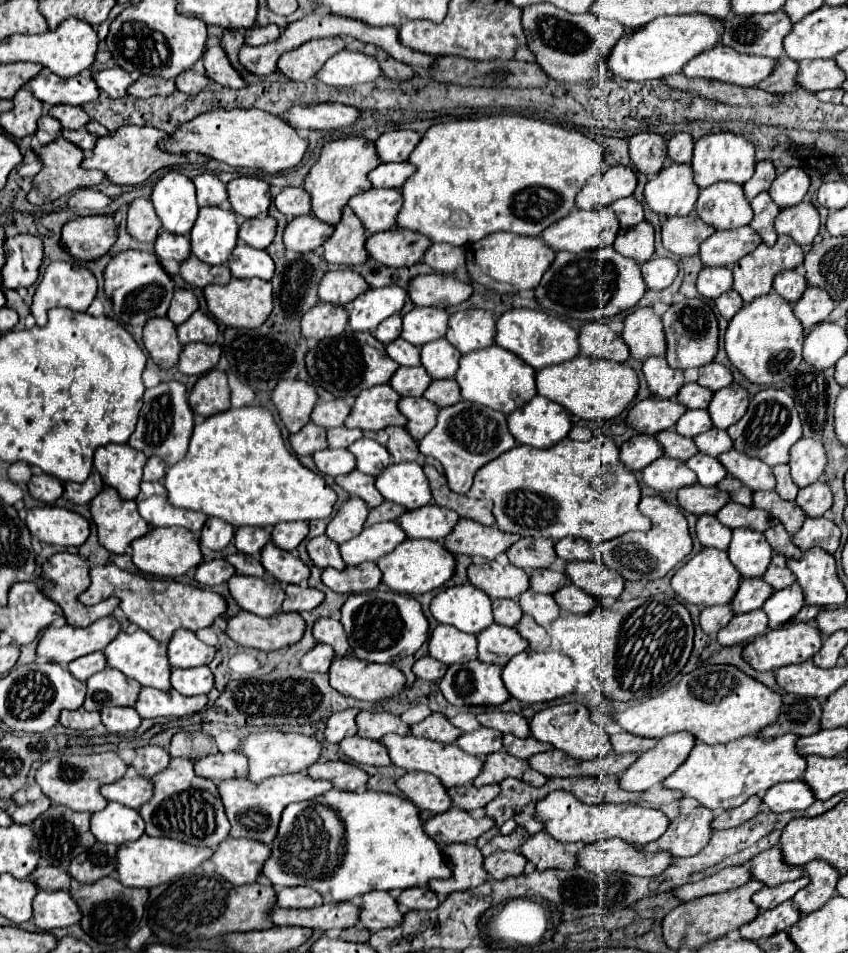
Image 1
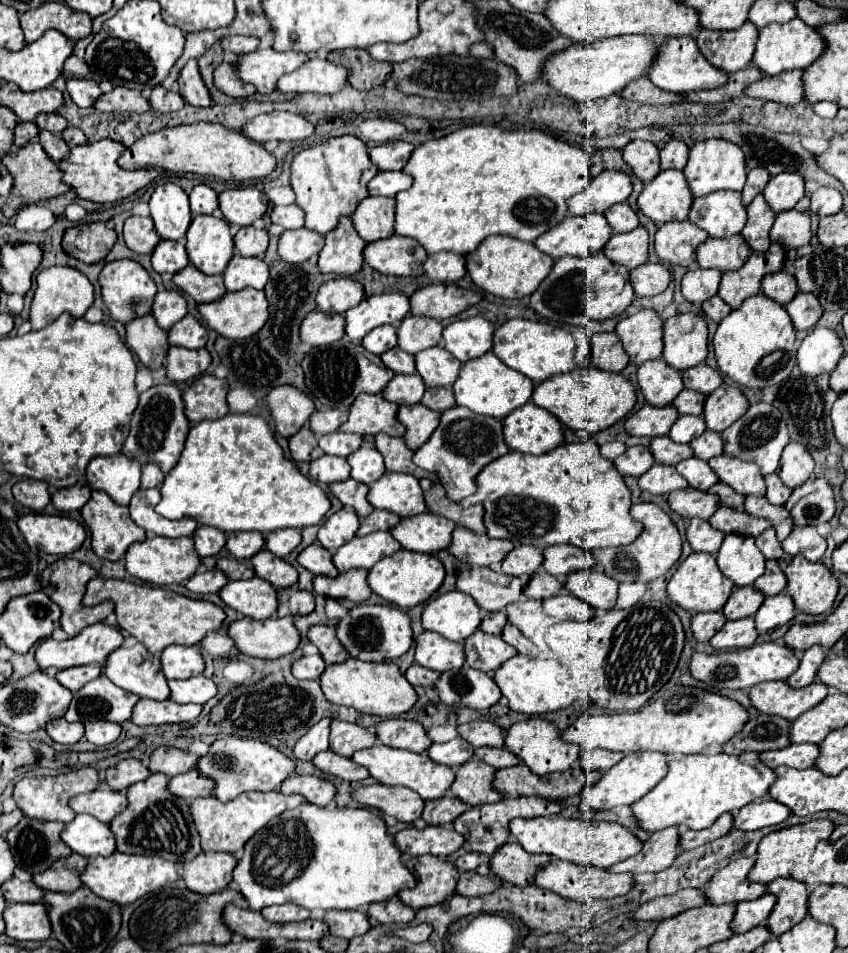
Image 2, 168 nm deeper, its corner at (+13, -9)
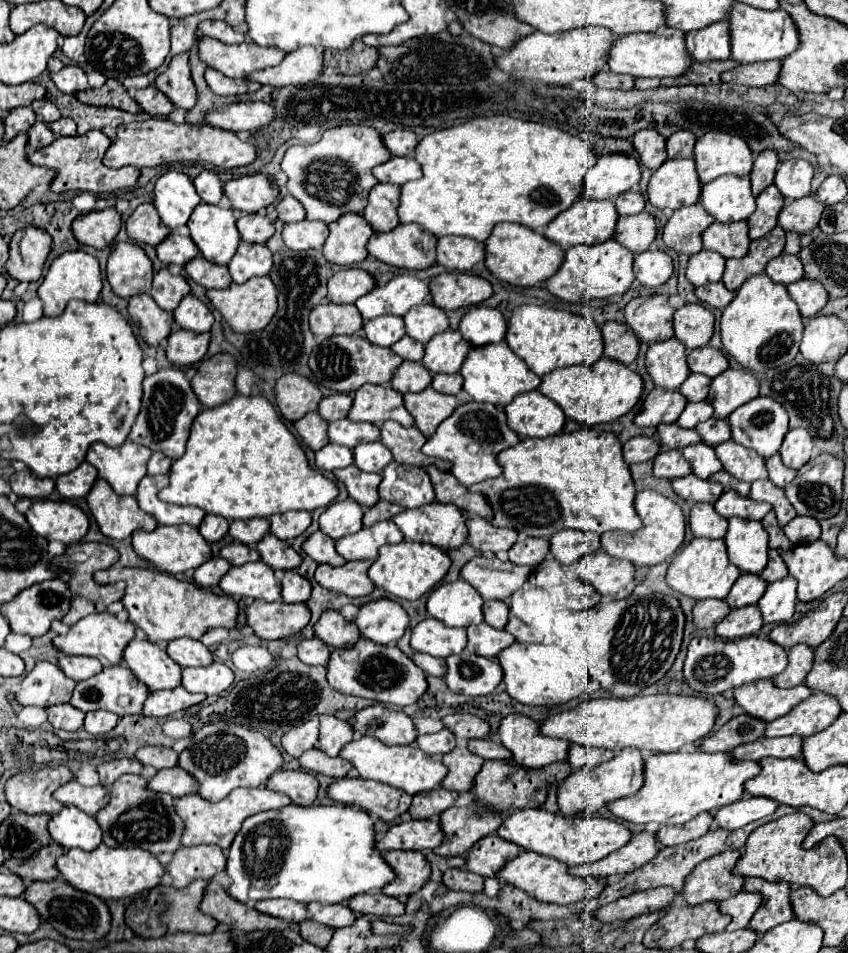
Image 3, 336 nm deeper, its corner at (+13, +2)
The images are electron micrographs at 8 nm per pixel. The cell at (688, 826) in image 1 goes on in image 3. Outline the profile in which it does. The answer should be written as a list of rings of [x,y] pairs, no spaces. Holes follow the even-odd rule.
[[[637,833],[635,837],[631,837],[629,843],[625,843],[621,849],[613,851],[611,855],[607,855],[605,859],[591,863],[585,867],[585,875],[583,875],[583,867],[573,867],[569,869],[569,873],[577,875],[577,877],[609,877],[609,875],[617,875],[617,873],[631,873],[633,869],[645,865],[647,861],[651,861],[657,855],[659,847],[657,847],[657,837],[655,833]]]

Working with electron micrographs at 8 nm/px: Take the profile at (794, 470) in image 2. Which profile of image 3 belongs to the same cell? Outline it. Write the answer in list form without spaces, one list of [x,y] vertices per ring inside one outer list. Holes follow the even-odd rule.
[[[791,429],[785,435],[779,453],[787,467],[801,469],[801,465],[805,465],[811,459],[813,441],[811,441],[809,433],[805,433],[805,429]]]

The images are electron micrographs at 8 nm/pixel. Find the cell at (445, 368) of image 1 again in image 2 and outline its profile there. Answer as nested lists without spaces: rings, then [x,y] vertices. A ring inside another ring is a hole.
[[[433,346],[415,356],[417,362],[417,374],[423,378],[425,386],[429,388],[439,388],[439,386],[451,386],[457,380],[459,366],[457,362],[445,348]]]

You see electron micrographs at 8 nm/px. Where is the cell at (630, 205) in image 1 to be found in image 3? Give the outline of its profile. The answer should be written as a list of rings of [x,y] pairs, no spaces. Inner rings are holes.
[[[627,191],[615,199],[615,207],[617,207],[619,215],[635,215],[635,213],[643,211],[645,199],[639,191]]]

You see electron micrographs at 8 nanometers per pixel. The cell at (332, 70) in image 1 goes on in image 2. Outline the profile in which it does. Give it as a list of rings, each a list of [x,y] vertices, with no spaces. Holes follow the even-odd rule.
[[[309,58],[299,70],[283,76],[277,82],[277,90],[285,94],[337,94],[349,82],[349,70],[331,64],[323,58]]]

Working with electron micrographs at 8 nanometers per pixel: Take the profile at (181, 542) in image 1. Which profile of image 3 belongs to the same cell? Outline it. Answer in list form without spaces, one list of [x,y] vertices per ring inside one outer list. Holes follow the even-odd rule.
[[[159,525],[157,529],[153,529],[149,533],[139,529],[133,533],[133,547],[139,557],[155,563],[157,569],[173,573],[173,575],[183,573],[187,569],[195,569],[211,557],[209,543],[201,537],[197,527],[189,527],[189,525],[173,525],[173,527]]]

